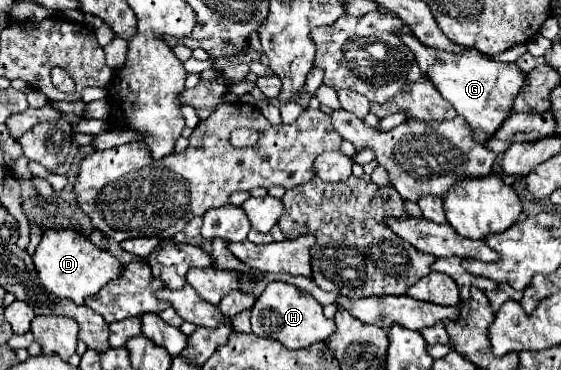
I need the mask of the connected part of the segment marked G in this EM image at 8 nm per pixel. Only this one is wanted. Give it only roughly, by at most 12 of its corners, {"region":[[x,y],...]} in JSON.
{"region":[[401,41],[421,71],[489,141],[527,75],[477,49],[453,55]]}

